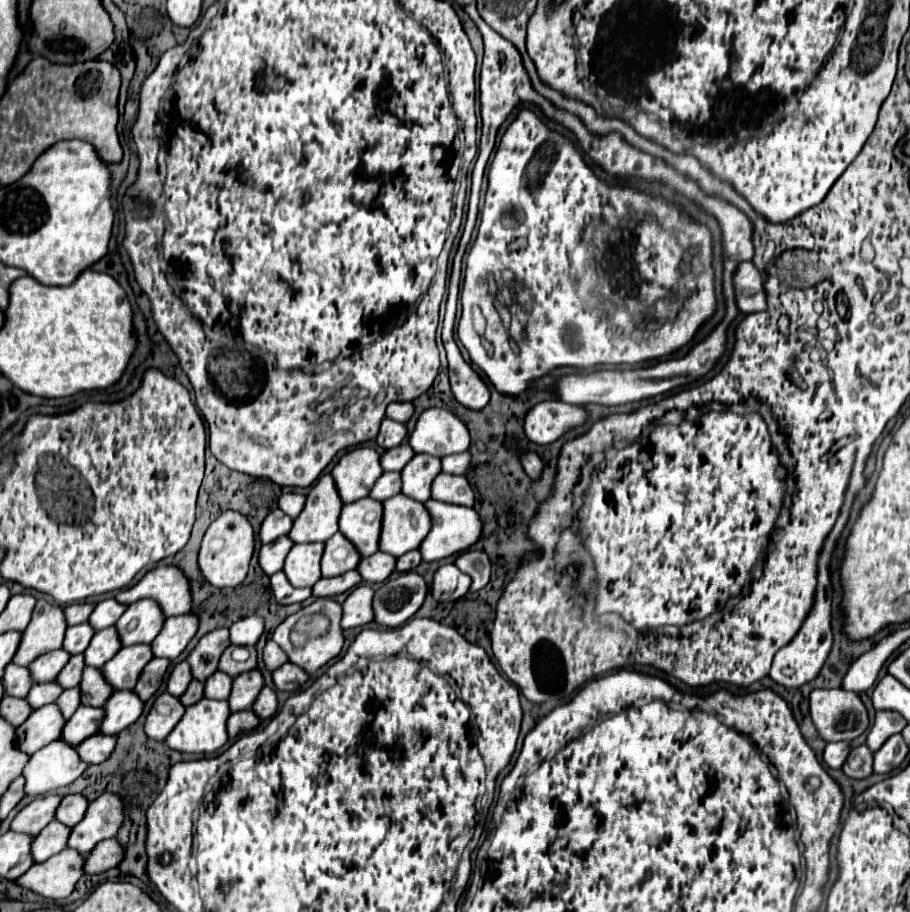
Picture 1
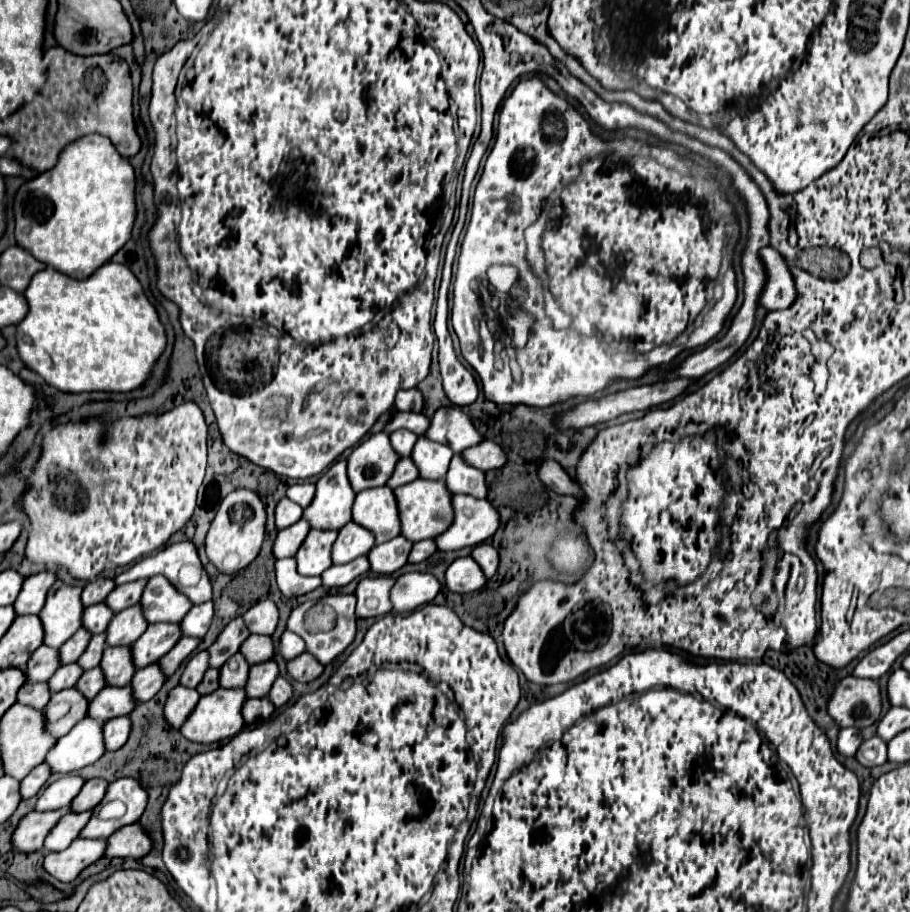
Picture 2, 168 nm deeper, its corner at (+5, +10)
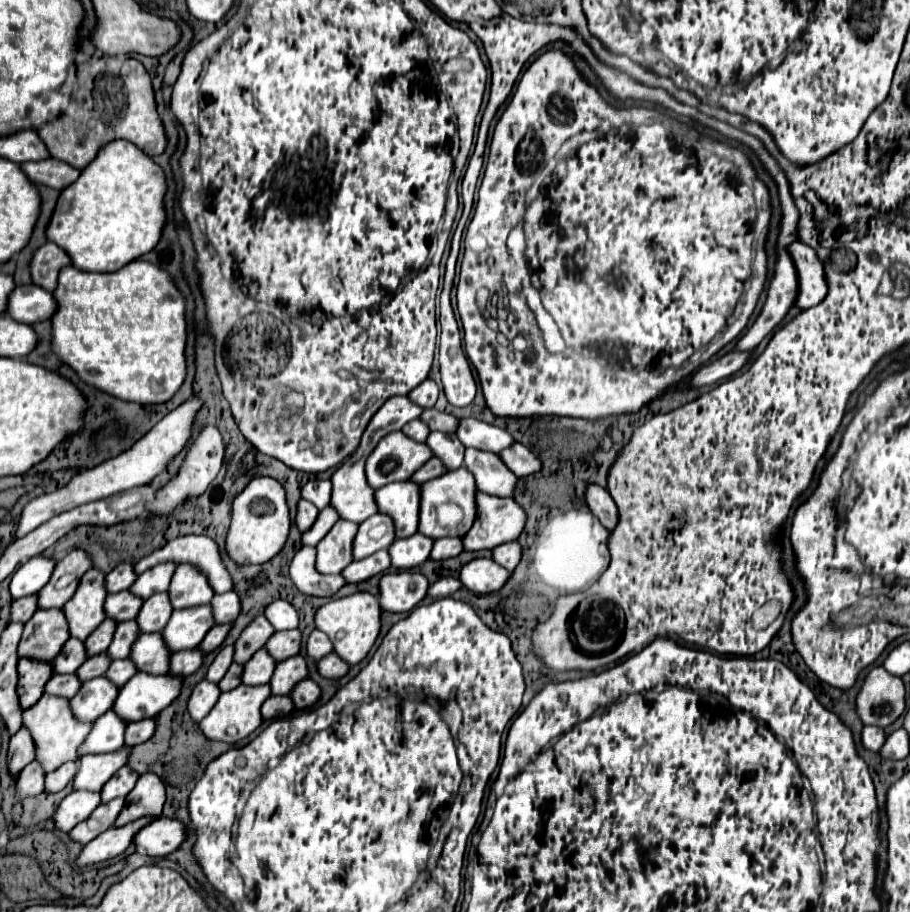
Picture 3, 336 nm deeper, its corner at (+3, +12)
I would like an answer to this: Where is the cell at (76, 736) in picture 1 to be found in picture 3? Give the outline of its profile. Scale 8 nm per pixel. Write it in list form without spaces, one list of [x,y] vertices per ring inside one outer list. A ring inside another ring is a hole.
[[[137,672],[129,682],[119,688],[111,710],[125,722],[153,718],[177,698],[179,690],[181,678]]]

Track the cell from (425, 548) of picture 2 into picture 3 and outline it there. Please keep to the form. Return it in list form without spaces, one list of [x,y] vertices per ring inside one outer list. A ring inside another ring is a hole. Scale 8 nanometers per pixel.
[[[439,538],[433,542],[431,548],[431,560],[445,560],[445,558],[453,558],[463,550],[461,546],[461,538]]]

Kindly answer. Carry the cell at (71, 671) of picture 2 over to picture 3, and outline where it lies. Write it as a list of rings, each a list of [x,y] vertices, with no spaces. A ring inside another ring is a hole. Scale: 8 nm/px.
[[[107,654],[91,656],[91,658],[87,658],[87,660],[79,666],[79,670],[75,672],[75,676],[77,676],[81,682],[91,680],[91,678],[97,678],[97,676],[103,676],[103,674],[107,672],[109,662],[111,662],[111,660],[107,658]]]

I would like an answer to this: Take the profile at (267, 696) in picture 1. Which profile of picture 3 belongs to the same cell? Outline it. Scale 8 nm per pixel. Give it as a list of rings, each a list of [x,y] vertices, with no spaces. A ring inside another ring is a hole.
[[[303,680],[303,682],[299,682],[293,690],[291,690],[291,694],[289,694],[289,698],[293,700],[293,704],[297,706],[297,708],[309,708],[311,704],[315,704],[315,700],[321,696],[321,690],[319,690],[319,686],[313,682],[313,680]]]

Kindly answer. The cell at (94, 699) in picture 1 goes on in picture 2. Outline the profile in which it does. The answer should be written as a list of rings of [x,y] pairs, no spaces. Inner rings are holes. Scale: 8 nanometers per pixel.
[[[131,646],[105,648],[101,668],[109,686],[127,686],[133,678],[133,672],[137,670],[133,664]]]

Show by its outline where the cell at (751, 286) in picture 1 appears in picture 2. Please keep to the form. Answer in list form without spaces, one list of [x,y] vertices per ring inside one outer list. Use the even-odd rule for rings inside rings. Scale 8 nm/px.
[[[767,246],[761,252],[765,270],[767,270],[767,284],[761,294],[761,306],[767,310],[785,310],[793,304],[797,298],[797,288],[793,284],[793,274],[789,272],[789,266],[785,258],[779,254],[779,250]]]

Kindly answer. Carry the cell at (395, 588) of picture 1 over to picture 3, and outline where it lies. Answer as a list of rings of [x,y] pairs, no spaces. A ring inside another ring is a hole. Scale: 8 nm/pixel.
[[[439,578],[427,588],[427,598],[445,598],[451,596],[457,588],[461,588],[461,582],[457,578]]]

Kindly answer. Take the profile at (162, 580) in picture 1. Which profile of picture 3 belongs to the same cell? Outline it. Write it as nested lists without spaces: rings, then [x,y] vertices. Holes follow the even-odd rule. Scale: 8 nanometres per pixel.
[[[191,534],[191,536],[179,536],[167,542],[163,548],[141,558],[135,564],[135,574],[143,574],[145,570],[153,568],[155,564],[163,564],[163,562],[195,566],[207,578],[215,594],[223,594],[233,588],[231,576],[221,562],[219,548],[209,536]]]

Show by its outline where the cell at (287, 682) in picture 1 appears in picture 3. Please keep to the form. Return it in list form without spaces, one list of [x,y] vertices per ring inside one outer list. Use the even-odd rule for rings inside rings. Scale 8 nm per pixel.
[[[327,654],[321,660],[317,660],[317,672],[323,678],[341,678],[349,670],[349,664],[345,664],[337,654]]]

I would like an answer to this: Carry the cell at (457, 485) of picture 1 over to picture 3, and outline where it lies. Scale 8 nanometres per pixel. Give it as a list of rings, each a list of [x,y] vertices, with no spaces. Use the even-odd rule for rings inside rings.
[[[465,450],[465,468],[473,474],[479,492],[491,496],[513,496],[517,476],[499,460],[497,454],[483,450]]]

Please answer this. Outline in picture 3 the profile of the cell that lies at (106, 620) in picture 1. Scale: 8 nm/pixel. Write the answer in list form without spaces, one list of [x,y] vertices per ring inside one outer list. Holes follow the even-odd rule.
[[[173,562],[157,564],[151,570],[139,574],[137,580],[133,582],[133,586],[129,588],[129,592],[135,594],[137,598],[149,598],[151,594],[165,592],[167,590],[167,582],[171,582],[173,570],[175,570],[175,564]]]

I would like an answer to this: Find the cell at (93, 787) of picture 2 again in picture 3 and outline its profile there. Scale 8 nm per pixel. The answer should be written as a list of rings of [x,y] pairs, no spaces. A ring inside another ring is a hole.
[[[123,766],[123,770],[117,770],[111,780],[105,782],[101,788],[101,802],[109,802],[119,796],[127,796],[131,792],[131,786],[135,786],[135,778],[139,778],[137,772]]]

